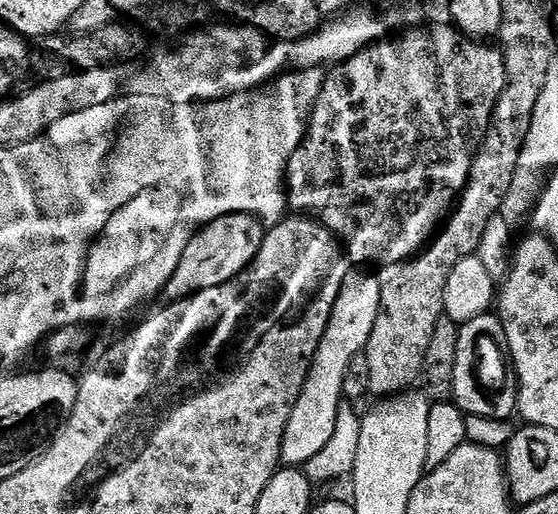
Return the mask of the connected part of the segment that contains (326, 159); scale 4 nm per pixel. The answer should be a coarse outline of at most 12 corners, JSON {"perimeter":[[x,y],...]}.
{"perimeter":[[410,27],[326,73],[288,205],[355,266],[422,252],[506,85]]}

